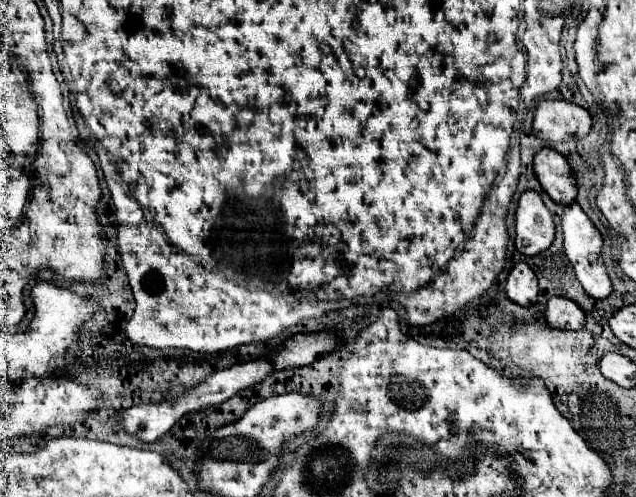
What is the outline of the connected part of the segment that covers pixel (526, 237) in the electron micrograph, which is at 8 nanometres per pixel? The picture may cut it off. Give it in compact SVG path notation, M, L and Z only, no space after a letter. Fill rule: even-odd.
M523 191L515 211L515 249L523 255L537 255L551 245L553 235L553 217L539 193Z

